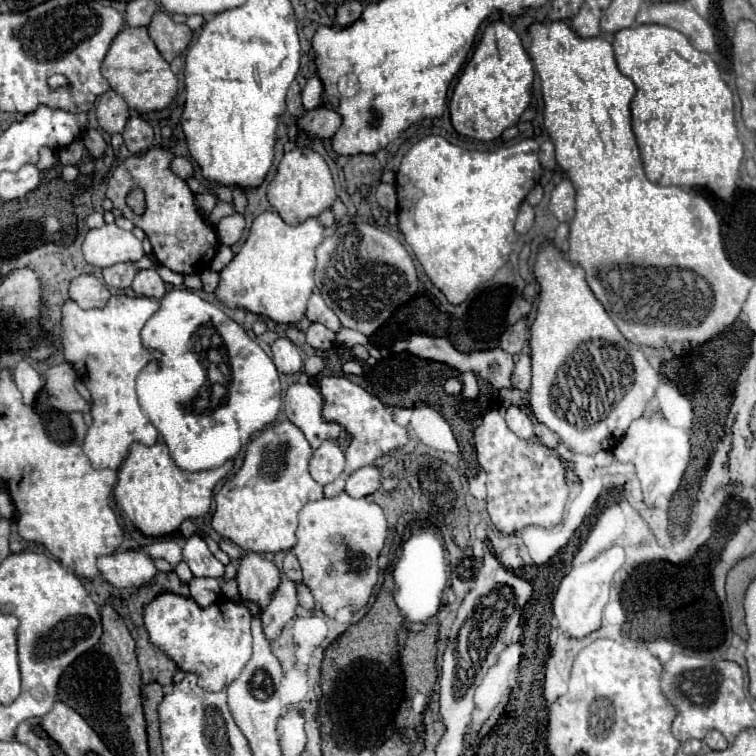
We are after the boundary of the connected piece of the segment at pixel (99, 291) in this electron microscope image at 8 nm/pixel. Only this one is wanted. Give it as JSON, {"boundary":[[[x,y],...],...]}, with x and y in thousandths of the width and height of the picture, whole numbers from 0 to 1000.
{"boundary":[[[106,362],[93,376],[93,394],[108,407],[140,405],[146,392],[146,384],[122,362]]]}

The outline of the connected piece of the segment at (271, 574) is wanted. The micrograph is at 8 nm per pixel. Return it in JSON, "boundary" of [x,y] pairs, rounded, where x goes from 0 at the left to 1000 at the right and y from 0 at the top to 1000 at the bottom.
{"boundary":[[[331,730],[317,743],[312,770],[317,791],[331,794],[344,807],[349,807],[349,802],[354,802],[360,794],[365,775],[370,772],[370,757],[354,735]]]}

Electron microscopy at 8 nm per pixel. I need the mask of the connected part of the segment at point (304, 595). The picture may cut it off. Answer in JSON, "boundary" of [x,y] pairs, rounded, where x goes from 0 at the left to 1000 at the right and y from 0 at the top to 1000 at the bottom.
{"boundary":[[[394,772],[394,796],[397,796],[397,802],[405,804],[405,807],[415,807],[415,802],[418,802],[410,780],[407,780],[402,772]]]}

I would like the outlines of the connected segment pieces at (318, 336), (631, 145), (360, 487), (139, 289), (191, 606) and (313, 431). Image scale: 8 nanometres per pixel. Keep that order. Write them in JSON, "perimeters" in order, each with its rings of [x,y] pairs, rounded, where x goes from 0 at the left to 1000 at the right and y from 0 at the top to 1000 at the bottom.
{"perimeters":[[[[413,426],[405,439],[405,452],[418,463],[434,463],[442,455],[442,447],[444,442],[421,426]]],[[[746,26],[725,32],[706,29],[698,34],[698,45],[704,50],[698,74],[717,106],[718,169],[735,193],[735,217],[762,251],[762,283],[751,315],[754,347],[772,354],[780,384],[836,455],[873,460],[905,450],[929,455],[944,447],[976,421],[981,399],[995,381],[995,368],[974,357],[958,339],[952,291],[944,275],[929,257],[907,254],[899,246],[873,249],[854,235],[836,175],[833,135],[841,124],[841,114],[817,93],[810,58],[802,50],[767,50]]],[[[479,616],[476,622],[460,630],[458,651],[468,659],[489,656],[500,648],[500,630],[503,630],[503,622],[497,616]]],[[[185,357],[175,373],[175,384],[183,392],[196,392],[196,394],[214,394],[220,386],[217,370],[209,365],[206,357]]],[[[220,783],[190,804],[190,825],[201,852],[214,857],[235,884],[262,892],[262,905],[280,915],[312,899],[333,865],[331,807],[296,791],[275,804],[265,804],[254,791]]],[[[386,508],[376,524],[376,548],[392,561],[413,593],[421,593],[429,582],[444,582],[450,563],[426,553],[426,521],[415,508]]]]}

